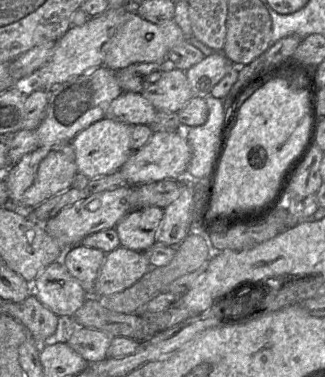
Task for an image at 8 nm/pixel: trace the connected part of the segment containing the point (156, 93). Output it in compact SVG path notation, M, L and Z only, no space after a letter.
M168 68L158 81L140 92L157 111L177 113L194 96L186 72L178 68Z

